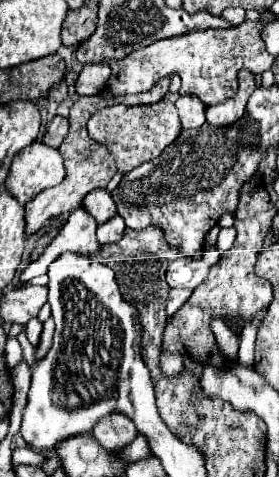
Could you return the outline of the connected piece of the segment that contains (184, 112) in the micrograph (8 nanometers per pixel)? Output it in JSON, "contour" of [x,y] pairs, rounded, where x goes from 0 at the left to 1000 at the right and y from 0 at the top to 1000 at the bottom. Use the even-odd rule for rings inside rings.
{"contour":[[[649,199],[627,216],[634,237],[642,237],[642,254],[656,270],[692,270],[692,266],[720,266],[735,258],[735,220],[692,203],[692,199]]]}

